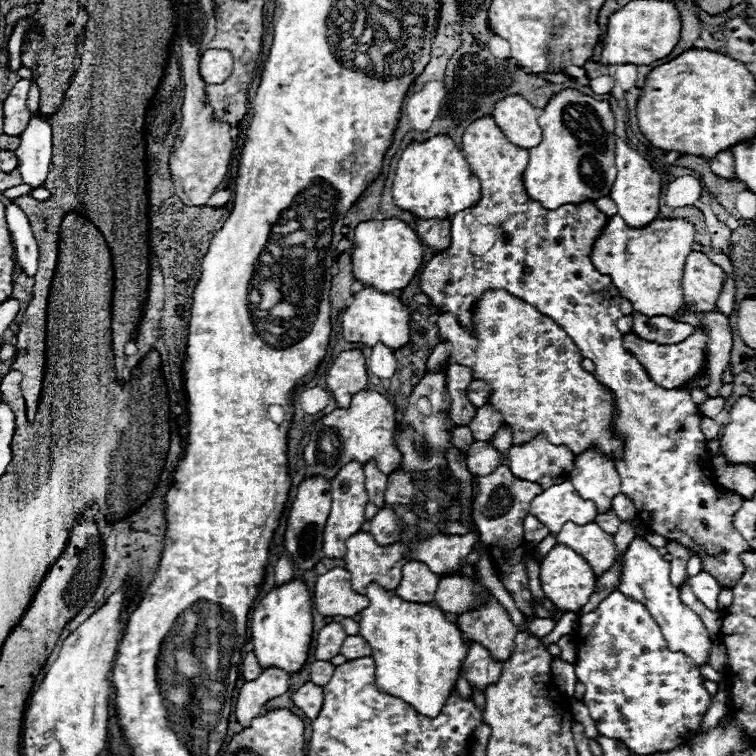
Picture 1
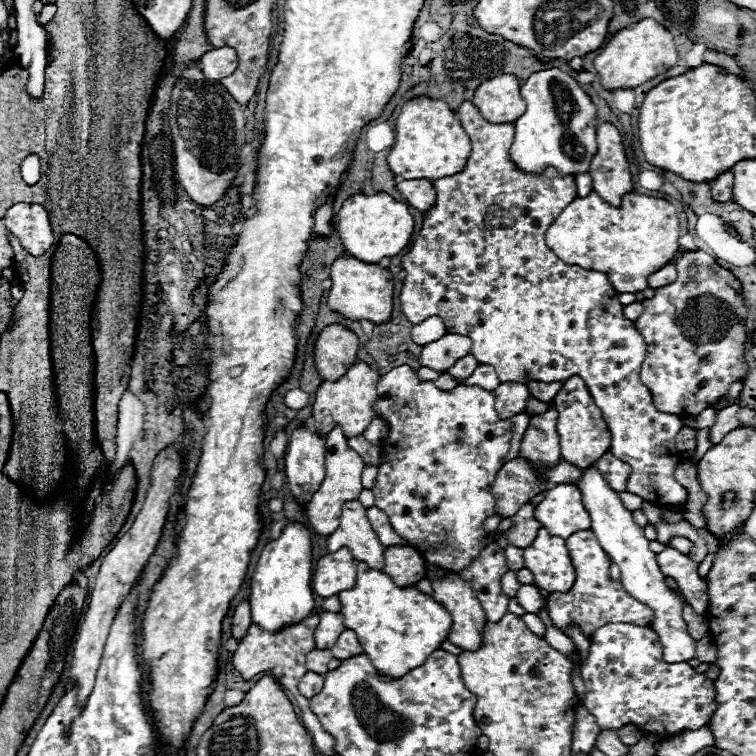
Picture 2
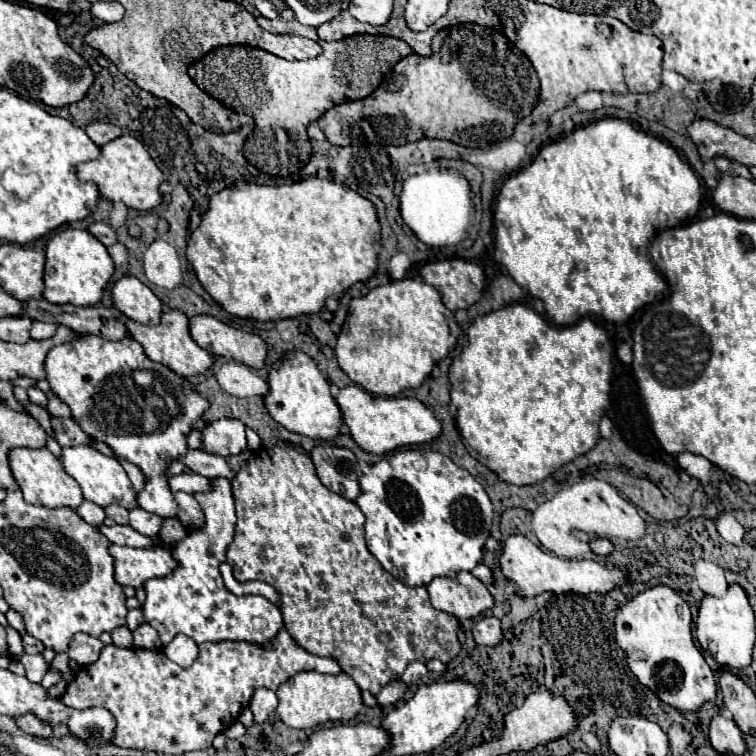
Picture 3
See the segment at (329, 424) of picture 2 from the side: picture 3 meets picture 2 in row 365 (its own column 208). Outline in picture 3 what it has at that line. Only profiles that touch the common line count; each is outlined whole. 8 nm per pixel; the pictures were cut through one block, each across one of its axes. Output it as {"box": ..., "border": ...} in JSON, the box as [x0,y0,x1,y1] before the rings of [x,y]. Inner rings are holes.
{"box":[126,308,214,378],"border":[[[164,308],[162,322],[158,326],[146,326],[146,324],[140,324],[140,322],[134,322],[134,320],[126,320],[126,328],[128,328],[130,336],[142,344],[142,348],[144,348],[144,352],[146,352],[146,356],[150,360],[174,370],[176,374],[180,374],[184,378],[190,378],[190,376],[206,372],[212,366],[212,362],[214,362],[212,354],[202,350],[192,340],[190,332],[188,332],[188,316],[180,314],[178,310]]]}

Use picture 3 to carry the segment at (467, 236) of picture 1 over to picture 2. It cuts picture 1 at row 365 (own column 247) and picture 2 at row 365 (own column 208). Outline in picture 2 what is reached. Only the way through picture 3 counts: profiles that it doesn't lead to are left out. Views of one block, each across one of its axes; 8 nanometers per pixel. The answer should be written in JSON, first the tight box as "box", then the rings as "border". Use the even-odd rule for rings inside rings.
{"box":[400,100,688,508],"border":[[[470,100],[460,104],[456,116],[470,136],[472,152],[460,174],[434,182],[436,206],[426,212],[418,236],[402,258],[406,280],[400,304],[404,316],[412,324],[420,324],[430,316],[440,316],[448,332],[472,338],[470,354],[476,356],[478,364],[494,366],[500,382],[526,384],[526,378],[558,382],[580,376],[608,424],[612,454],[632,468],[626,490],[656,506],[672,504],[684,508],[688,490],[674,478],[674,470],[682,462],[674,438],[684,422],[680,416],[660,412],[652,402],[652,394],[640,382],[640,368],[646,358],[642,336],[636,332],[634,324],[624,318],[624,306],[618,302],[618,294],[606,274],[562,262],[544,242],[546,226],[578,196],[574,178],[560,178],[552,167],[541,174],[520,172],[510,162],[508,154],[514,142],[514,126],[484,120]]]}

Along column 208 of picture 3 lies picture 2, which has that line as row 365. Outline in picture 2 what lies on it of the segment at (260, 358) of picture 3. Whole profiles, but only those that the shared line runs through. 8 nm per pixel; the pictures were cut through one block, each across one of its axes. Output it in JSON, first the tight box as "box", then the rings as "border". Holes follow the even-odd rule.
{"box":[314,324,358,380],"border":[[[340,324],[326,326],[316,338],[314,346],[316,370],[322,376],[322,380],[340,380],[346,374],[346,370],[356,362],[358,344],[358,336],[352,330]]]}

